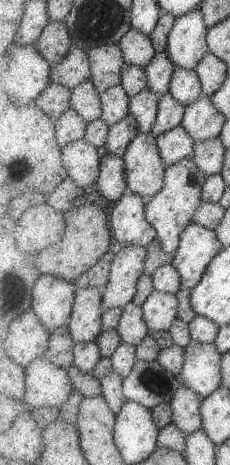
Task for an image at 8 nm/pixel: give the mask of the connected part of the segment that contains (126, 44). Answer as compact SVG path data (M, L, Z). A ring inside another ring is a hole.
M133 27L121 38L119 45L125 61L130 64L145 68L156 57L156 46L150 36Z

